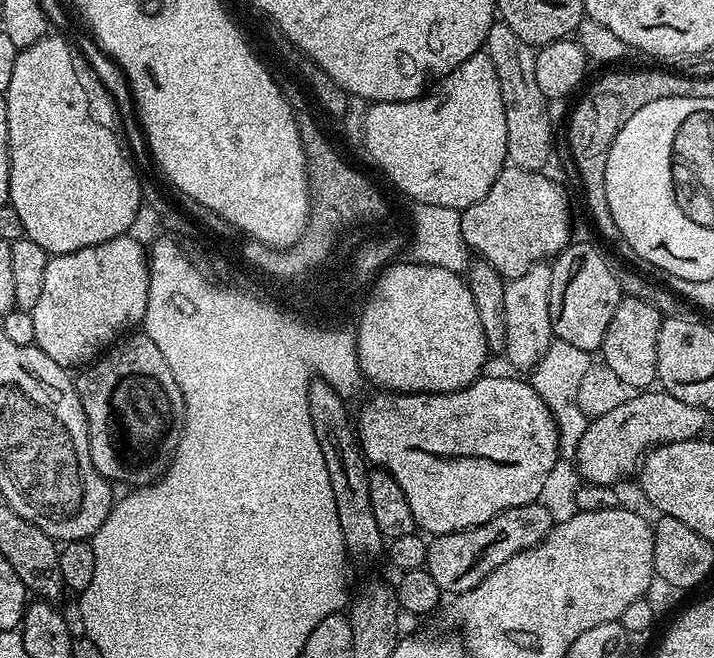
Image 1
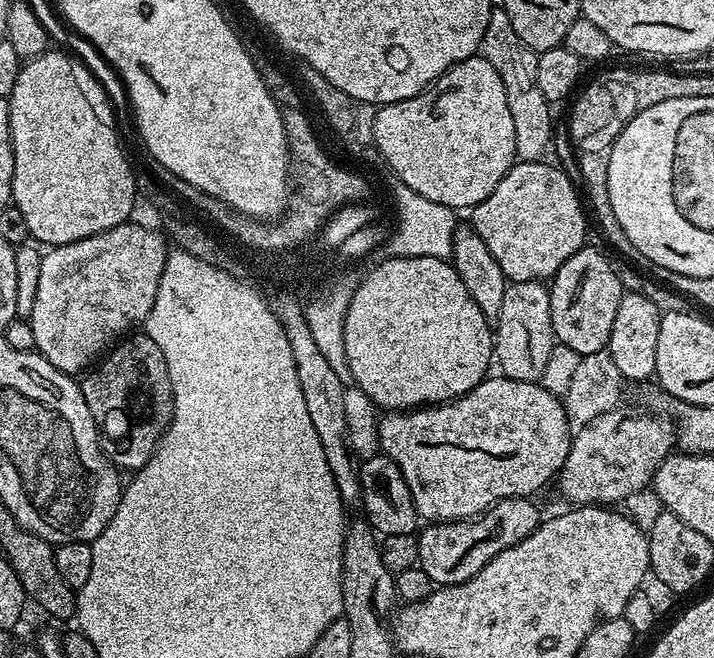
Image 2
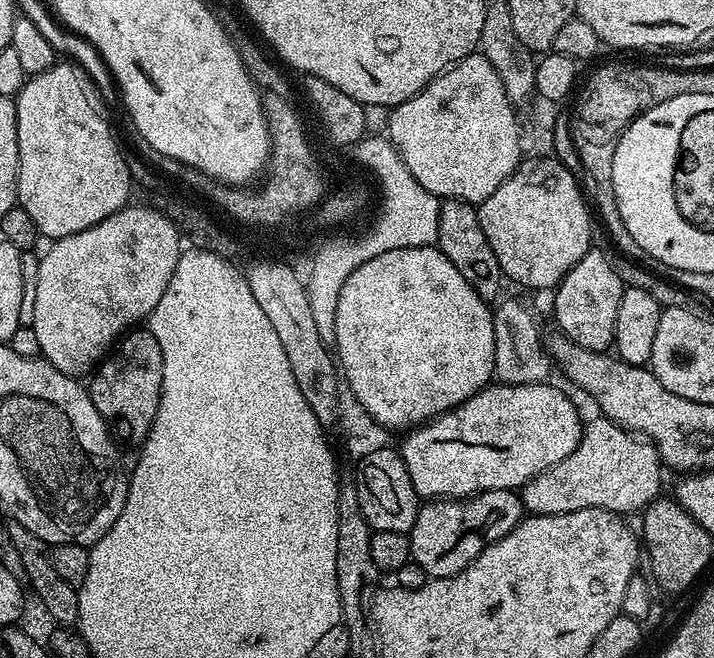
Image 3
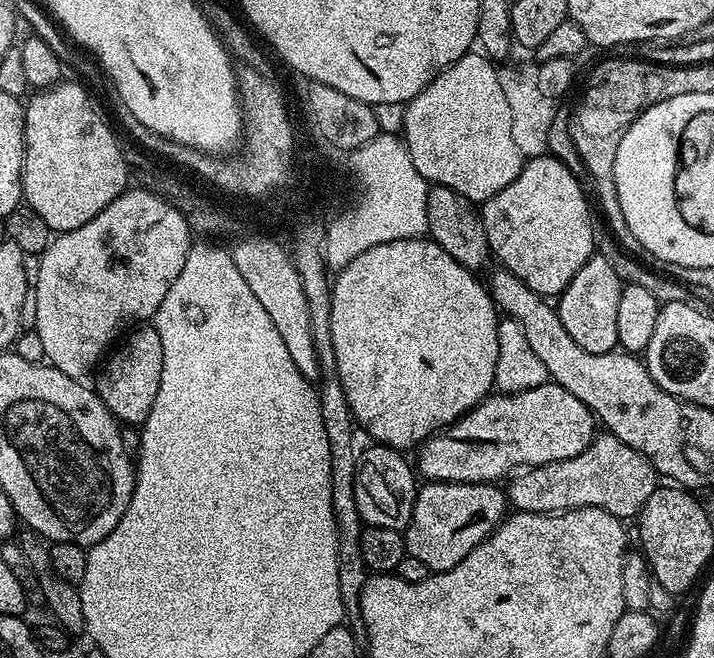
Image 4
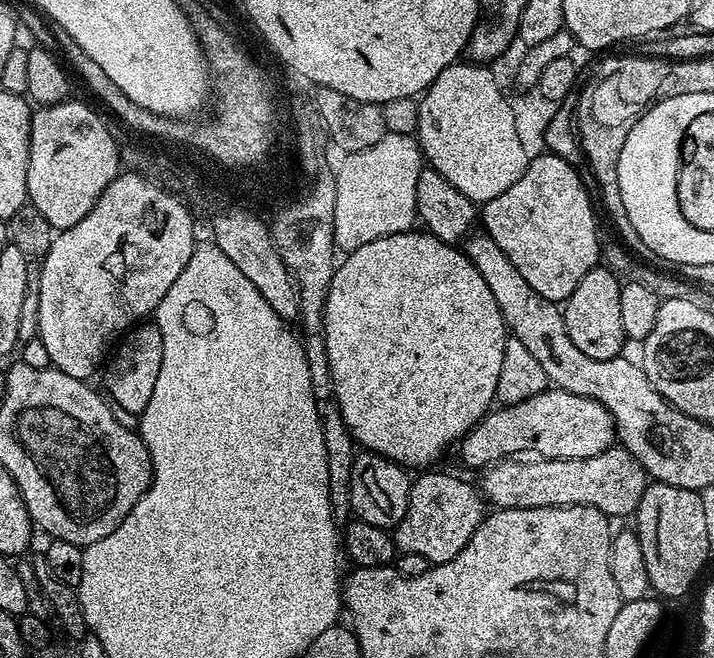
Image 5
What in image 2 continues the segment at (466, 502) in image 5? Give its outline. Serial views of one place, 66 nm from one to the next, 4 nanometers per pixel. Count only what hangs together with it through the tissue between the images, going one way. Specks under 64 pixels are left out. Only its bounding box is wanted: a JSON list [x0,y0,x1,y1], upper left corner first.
[418,496,542,586]

